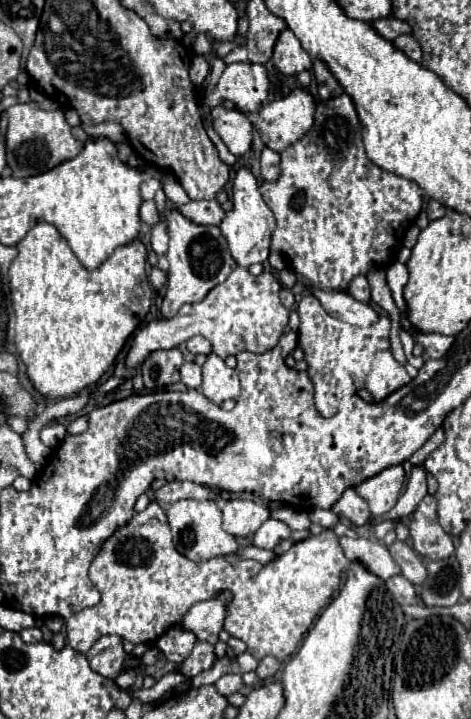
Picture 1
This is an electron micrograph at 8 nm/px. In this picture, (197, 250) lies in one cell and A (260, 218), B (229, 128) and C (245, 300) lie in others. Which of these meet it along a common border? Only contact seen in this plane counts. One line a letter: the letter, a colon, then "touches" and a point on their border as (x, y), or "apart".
A: touches (228, 246)
B: apart
C: touches (201, 299)

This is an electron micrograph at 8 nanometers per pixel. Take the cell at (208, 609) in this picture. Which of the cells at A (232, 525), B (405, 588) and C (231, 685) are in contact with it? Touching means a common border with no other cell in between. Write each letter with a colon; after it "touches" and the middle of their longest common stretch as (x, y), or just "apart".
A: apart
B: apart
C: apart

